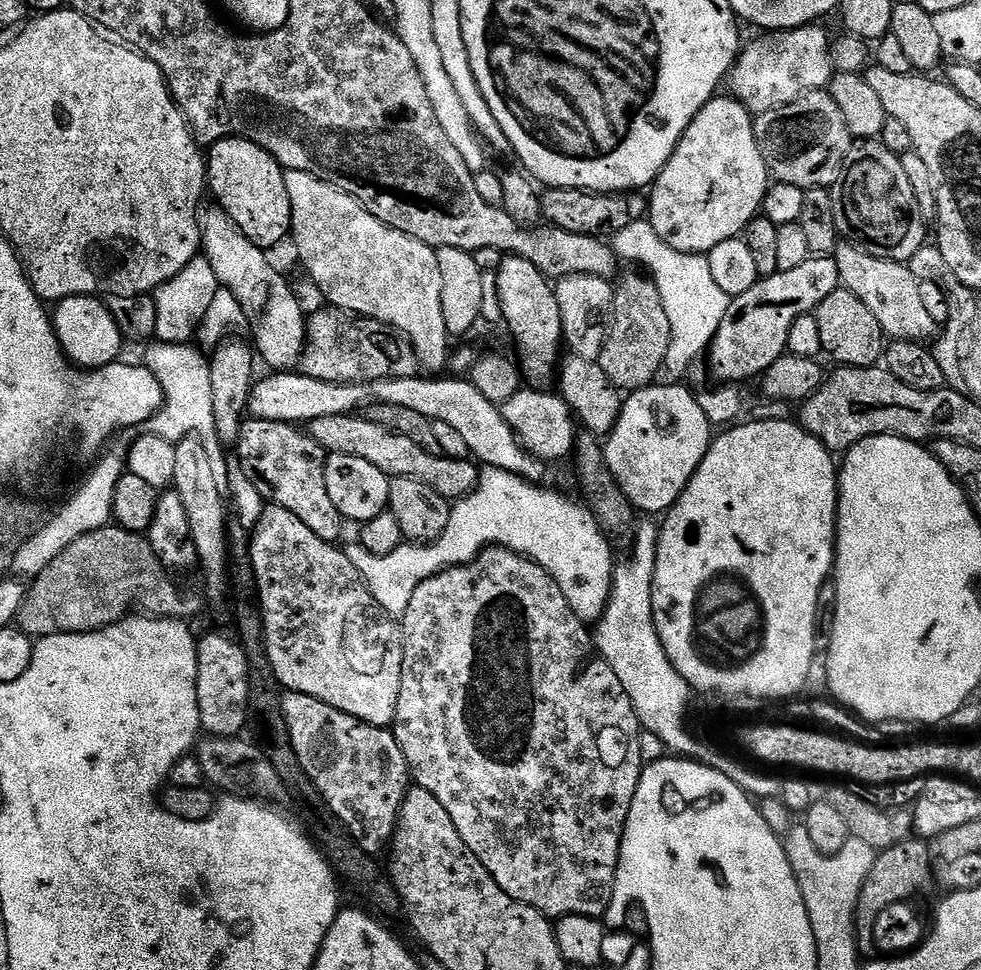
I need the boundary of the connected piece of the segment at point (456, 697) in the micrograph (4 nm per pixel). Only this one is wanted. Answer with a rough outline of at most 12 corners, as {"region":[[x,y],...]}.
{"region":[[545,568],[418,585],[390,731],[468,851],[603,917],[640,719]]}

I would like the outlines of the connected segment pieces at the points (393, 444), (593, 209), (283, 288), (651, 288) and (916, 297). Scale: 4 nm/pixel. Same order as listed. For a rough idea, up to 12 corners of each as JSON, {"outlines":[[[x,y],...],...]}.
{"outlines":[[[360,414],[306,431],[325,453],[350,454],[390,478],[414,478],[449,502],[480,482],[471,459],[422,446]],[[548,188],[543,223],[613,237],[645,219],[639,191]],[[213,210],[199,243],[221,287],[264,297],[255,355],[291,369],[306,311],[264,257]],[[615,281],[598,361],[628,394],[657,379],[670,344],[658,286]],[[847,242],[841,285],[889,339],[928,342],[938,324],[905,263]]]}

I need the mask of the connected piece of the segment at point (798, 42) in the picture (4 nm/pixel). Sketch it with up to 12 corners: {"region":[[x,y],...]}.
{"region":[[819,23],[745,47],[731,95],[753,114],[827,89],[830,35]]}

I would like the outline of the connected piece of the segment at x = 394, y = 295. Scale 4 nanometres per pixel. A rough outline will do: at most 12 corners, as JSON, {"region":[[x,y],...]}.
{"region":[[285,171],[291,243],[327,303],[450,358],[436,249]]}

